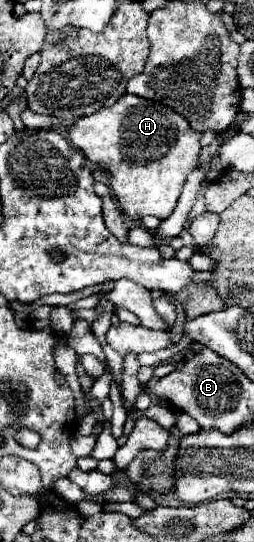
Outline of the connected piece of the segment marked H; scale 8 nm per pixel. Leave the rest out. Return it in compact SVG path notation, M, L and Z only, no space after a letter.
M123 95L115 105L77 119L69 129L69 139L107 173L119 209L133 221L145 215L159 219L171 215L187 173L195 167L201 151L201 133L191 131L179 113L137 95Z

